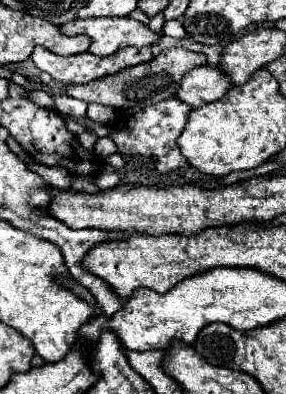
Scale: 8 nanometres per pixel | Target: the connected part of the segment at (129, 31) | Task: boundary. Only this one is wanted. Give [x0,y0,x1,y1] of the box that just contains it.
[61,18,161,56]

